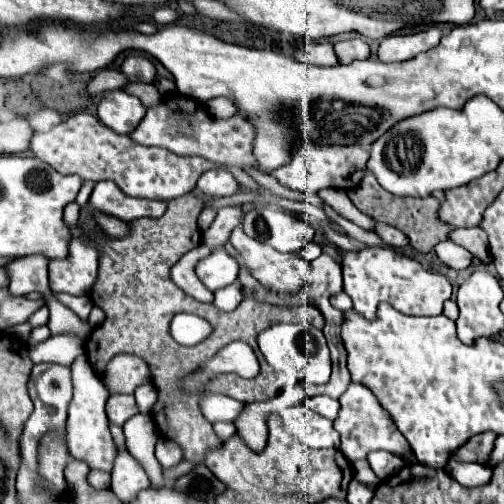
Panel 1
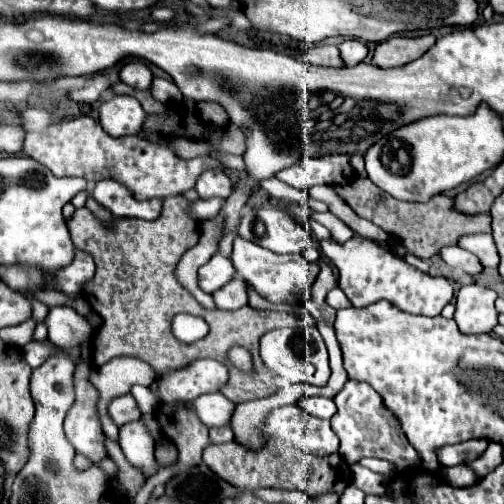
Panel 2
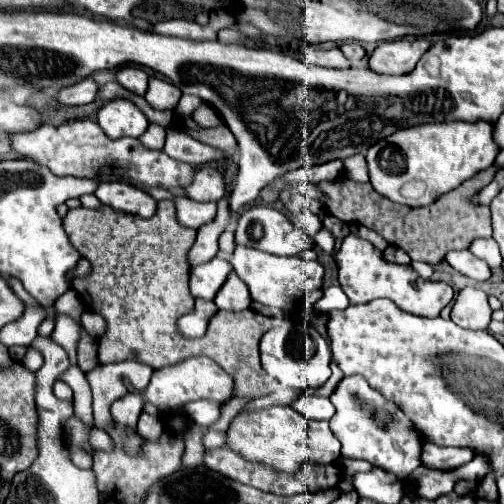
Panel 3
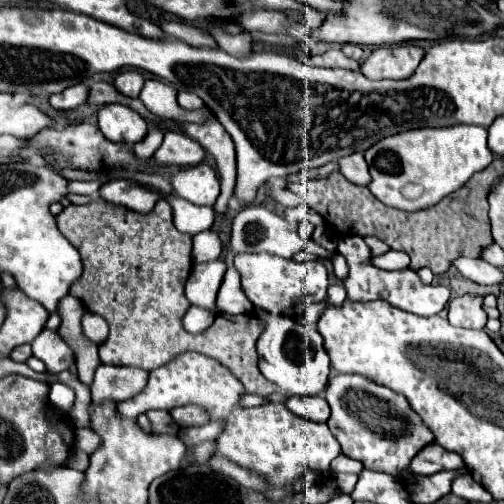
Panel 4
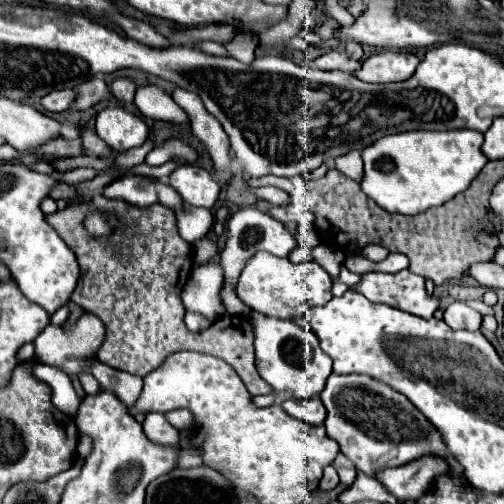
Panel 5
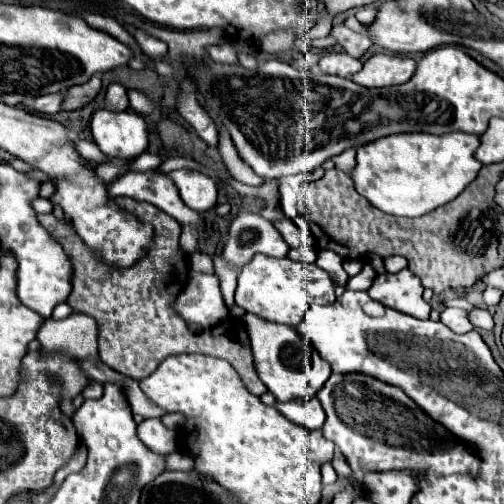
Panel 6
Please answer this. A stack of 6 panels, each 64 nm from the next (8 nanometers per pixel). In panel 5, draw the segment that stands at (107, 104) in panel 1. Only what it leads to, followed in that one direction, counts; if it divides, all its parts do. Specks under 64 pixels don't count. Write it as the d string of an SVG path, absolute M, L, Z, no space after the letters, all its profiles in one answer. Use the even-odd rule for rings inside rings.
M104 108L96 116L96 134L112 152L126 152L148 140L148 126L140 116L124 108Z

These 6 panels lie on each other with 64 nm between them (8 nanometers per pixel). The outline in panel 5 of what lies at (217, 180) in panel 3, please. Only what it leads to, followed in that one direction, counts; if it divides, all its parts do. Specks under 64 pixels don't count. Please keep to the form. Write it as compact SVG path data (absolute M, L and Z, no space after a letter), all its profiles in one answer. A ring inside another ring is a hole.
M182 164L170 174L170 186L176 188L176 192L182 196L182 200L190 206L202 206L202 208L214 208L218 200L220 186L210 174L192 164Z

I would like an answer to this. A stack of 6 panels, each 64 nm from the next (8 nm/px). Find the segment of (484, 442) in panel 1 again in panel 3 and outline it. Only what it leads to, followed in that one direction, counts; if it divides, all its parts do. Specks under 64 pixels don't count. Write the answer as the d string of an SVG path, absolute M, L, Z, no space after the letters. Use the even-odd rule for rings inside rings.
M424 444L420 462L424 468L432 470L452 470L474 458L470 448L444 448L436 444Z

